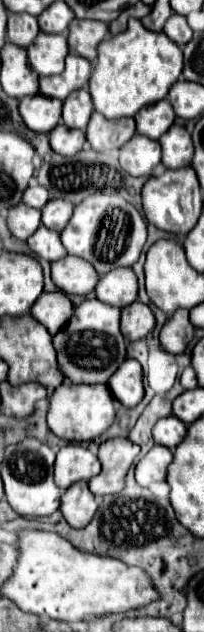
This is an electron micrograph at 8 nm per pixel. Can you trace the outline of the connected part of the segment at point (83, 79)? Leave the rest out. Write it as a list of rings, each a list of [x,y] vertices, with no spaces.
[[[71,52],[65,60],[65,70],[61,74],[39,78],[39,92],[49,98],[65,100],[73,90],[87,88],[91,72],[93,72],[91,62]]]

